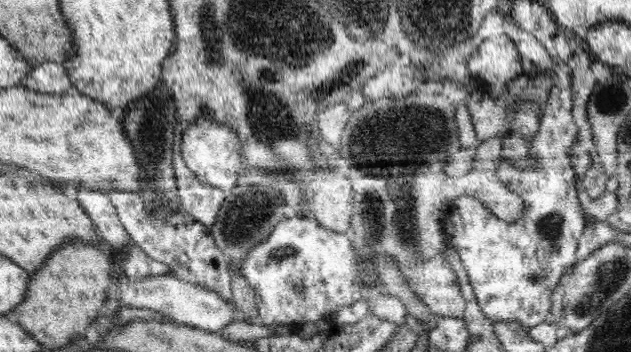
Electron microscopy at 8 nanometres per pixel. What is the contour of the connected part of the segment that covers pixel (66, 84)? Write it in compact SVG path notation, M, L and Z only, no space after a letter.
M55 62L31 66L30 74L21 80L21 84L29 90L47 94L66 94L74 90L66 68Z

